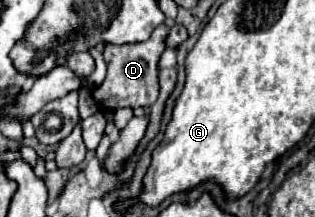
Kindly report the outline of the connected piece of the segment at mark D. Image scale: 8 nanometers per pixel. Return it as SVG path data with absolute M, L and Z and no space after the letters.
M159 25L153 31L153 35L143 43L105 45L103 57L105 57L105 63L107 63L107 77L105 77L103 85L93 91L93 97L101 107L105 107L109 111L115 111L115 109L121 109L121 107L137 109L137 107L149 107L149 105L155 103L155 99L159 95L157 63L159 63L161 53L165 51L167 33L169 33L169 27Z

